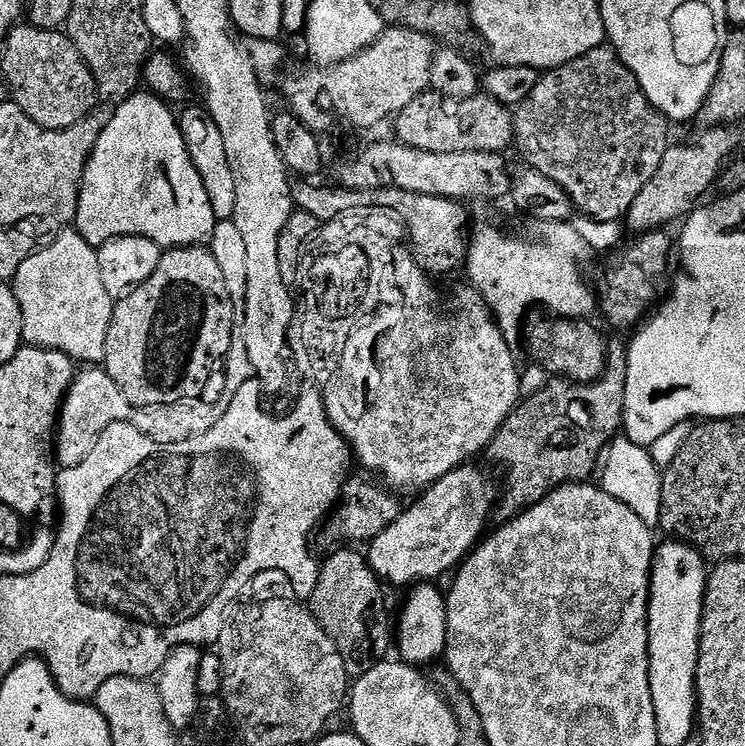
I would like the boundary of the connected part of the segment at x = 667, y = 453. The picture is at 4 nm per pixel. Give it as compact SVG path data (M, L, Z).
M679 424L674 426L674 430L666 430L666 434L662 434L662 438L658 438L658 442L652 444L650 451L630 442L627 436L620 434L608 445L606 452L599 456L595 473L601 475L599 483L604 492L610 494L610 498L618 498L622 506L630 506L630 510L634 510L634 514L638 514L638 518L642 518L642 522L646 522L648 528L655 529L660 523L662 470L667 468L670 462L674 462L689 431L688 424Z

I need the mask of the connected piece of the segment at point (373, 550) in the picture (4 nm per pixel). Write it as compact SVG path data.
M469 462L458 467L423 489L417 495L420 497L409 508L407 505L394 523L371 540L366 548L368 565L381 581L407 586L439 581L443 572L451 573L480 543L486 532L488 515L491 512L493 515L498 500L498 488L474 465Z

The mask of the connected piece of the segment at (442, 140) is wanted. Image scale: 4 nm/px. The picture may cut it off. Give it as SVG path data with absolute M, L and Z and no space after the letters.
M429 90L421 92L418 98L414 98L414 102L410 102L410 106L396 113L395 139L411 148L438 154L470 150L503 153L504 148L511 149L514 144L516 131L513 115L509 105L483 94L460 99Z

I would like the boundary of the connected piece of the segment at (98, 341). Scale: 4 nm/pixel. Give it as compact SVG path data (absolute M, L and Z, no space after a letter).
M65 230L52 243L45 244L30 258L26 258L26 262L18 266L14 287L18 306L22 310L22 334L25 345L58 350L84 366L96 366L103 361L114 301L110 294L106 294L102 270L98 270L96 249L90 242L86 242L86 238L82 238L80 232Z

